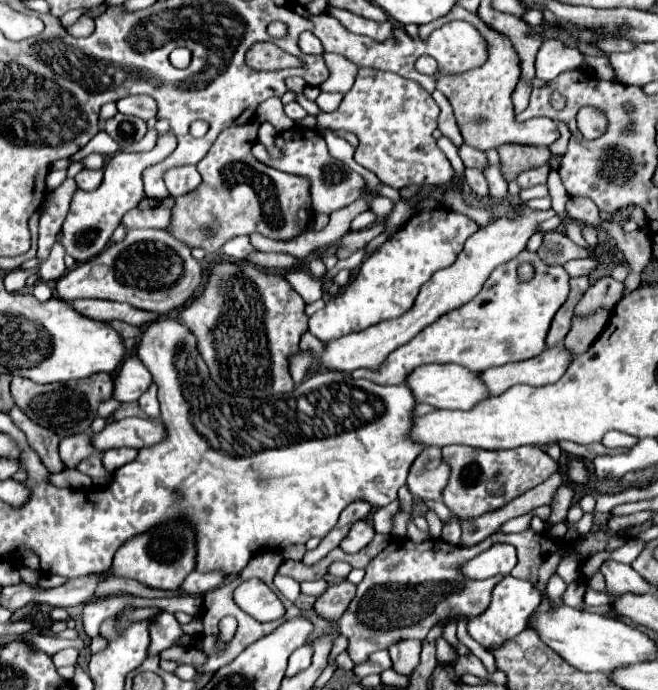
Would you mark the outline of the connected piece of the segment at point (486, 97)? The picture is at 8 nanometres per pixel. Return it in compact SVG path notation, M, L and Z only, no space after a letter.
M454 7L448 15L436 19L434 23L420 25L420 37L428 39L428 35L434 29L438 29L444 23L454 21L454 19L462 19L462 21L468 21L468 23L480 27L480 33L484 33L484 37L488 41L488 61L484 67L472 69L472 71L462 73L462 75L440 77L440 81L438 81L438 89L448 97L448 101L454 107L458 129L460 129L460 133L464 133L464 143L474 147L474 149L480 149L480 151L498 149L500 145L506 145L506 143L536 145L536 147L548 147L550 143L554 143L560 137L560 133L556 129L556 123L552 123L550 119L538 117L538 119L532 119L526 123L518 123L514 119L512 93L514 93L514 87L516 87L518 77L520 77L520 59L516 55L512 41L506 35L488 27L478 17L478 13L472 13L464 7Z

